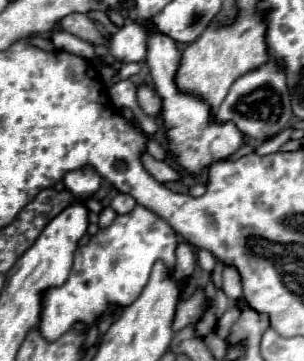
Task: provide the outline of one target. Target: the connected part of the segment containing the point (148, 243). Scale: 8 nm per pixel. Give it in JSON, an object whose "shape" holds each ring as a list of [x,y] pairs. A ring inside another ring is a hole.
{"shape":[[[136,205],[128,215],[116,217],[110,227],[100,229],[94,237],[90,237],[90,243],[86,247],[78,247],[78,251],[74,255],[74,267],[72,267],[68,281],[62,287],[48,289],[44,293],[44,297],[42,297],[42,319],[40,319],[40,331],[42,331],[44,339],[48,339],[48,341],[60,339],[78,319],[84,321],[90,329],[94,325],[94,321],[106,313],[108,305],[116,305],[116,307],[130,305],[146,287],[154,261],[160,259],[170,267],[170,271],[174,269],[176,243],[178,243],[178,235],[174,233],[174,229],[162,217],[154,215],[150,209],[146,209],[142,205]]]}

